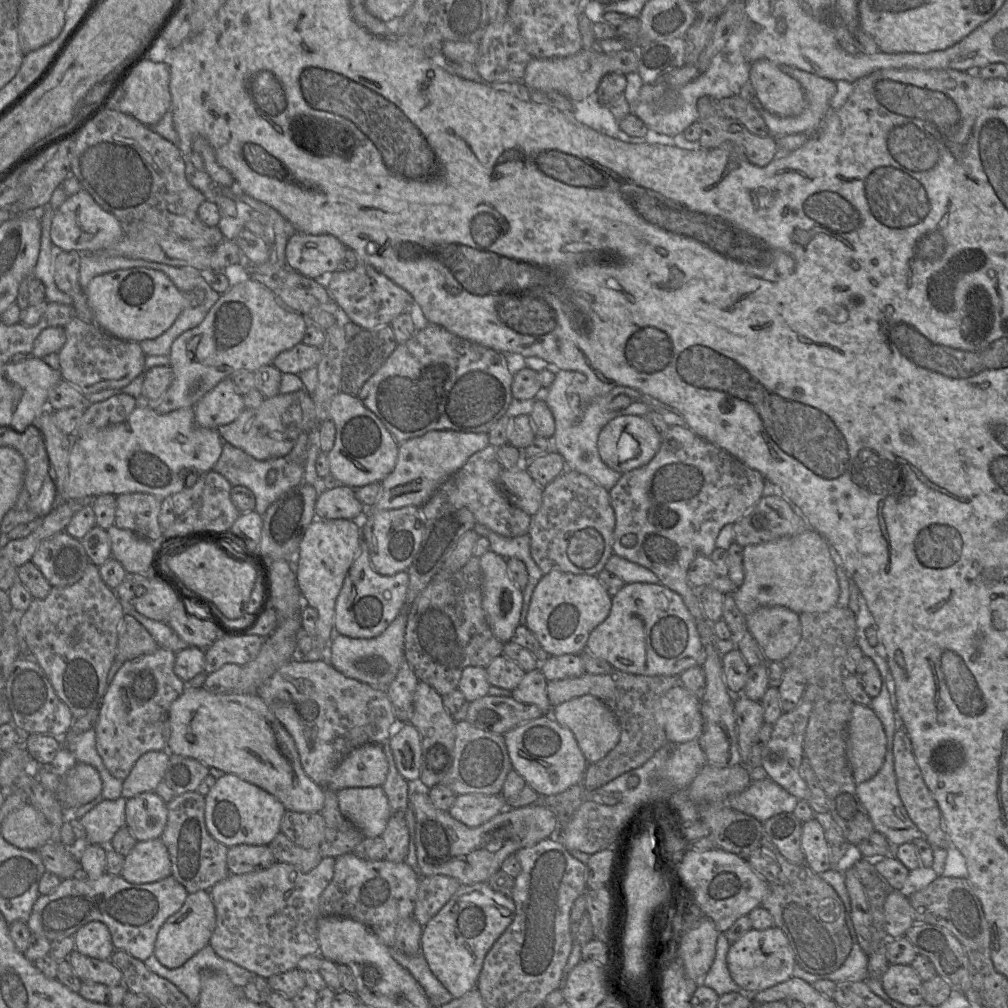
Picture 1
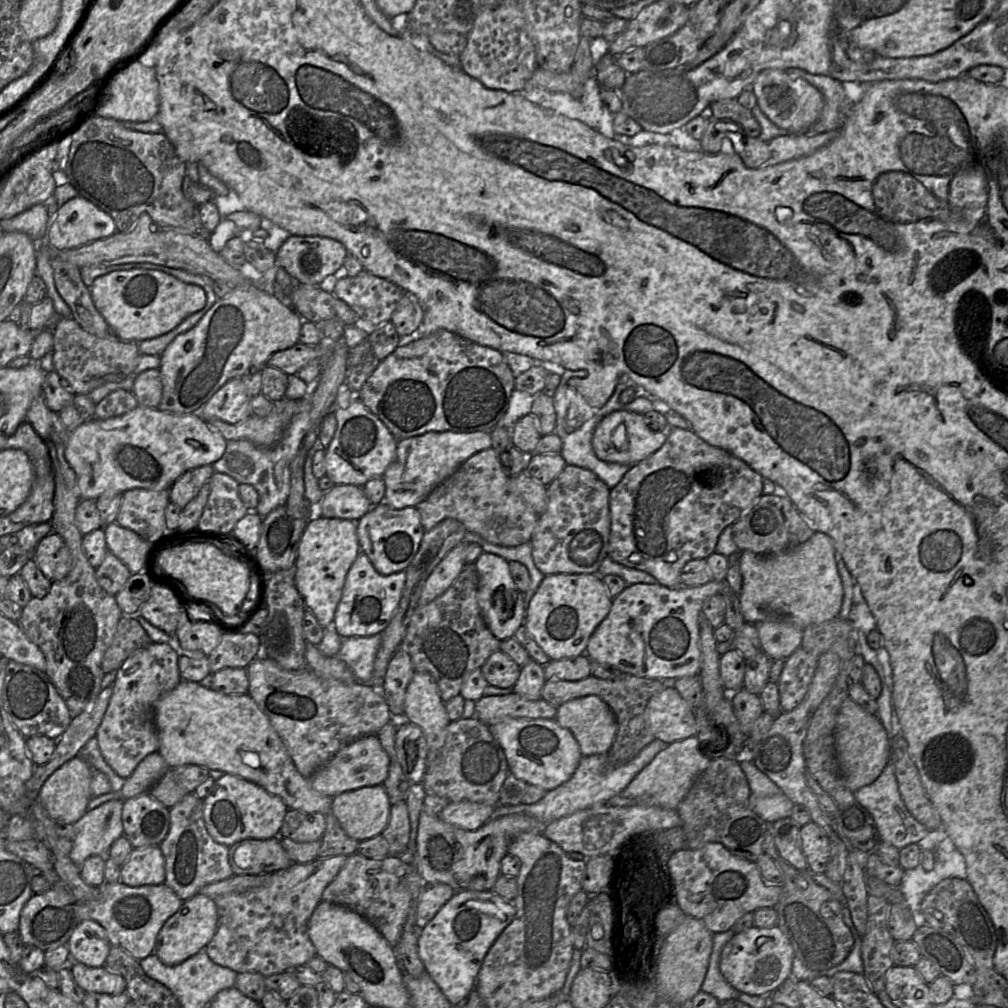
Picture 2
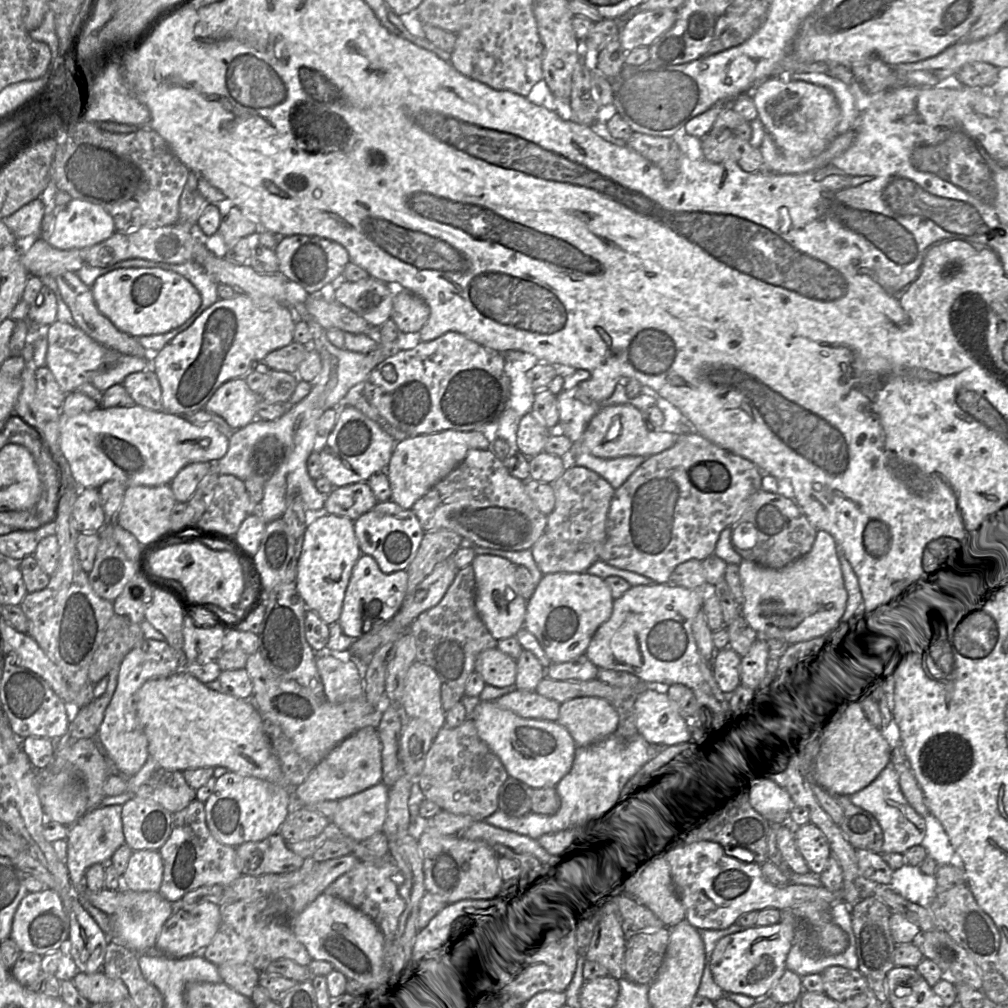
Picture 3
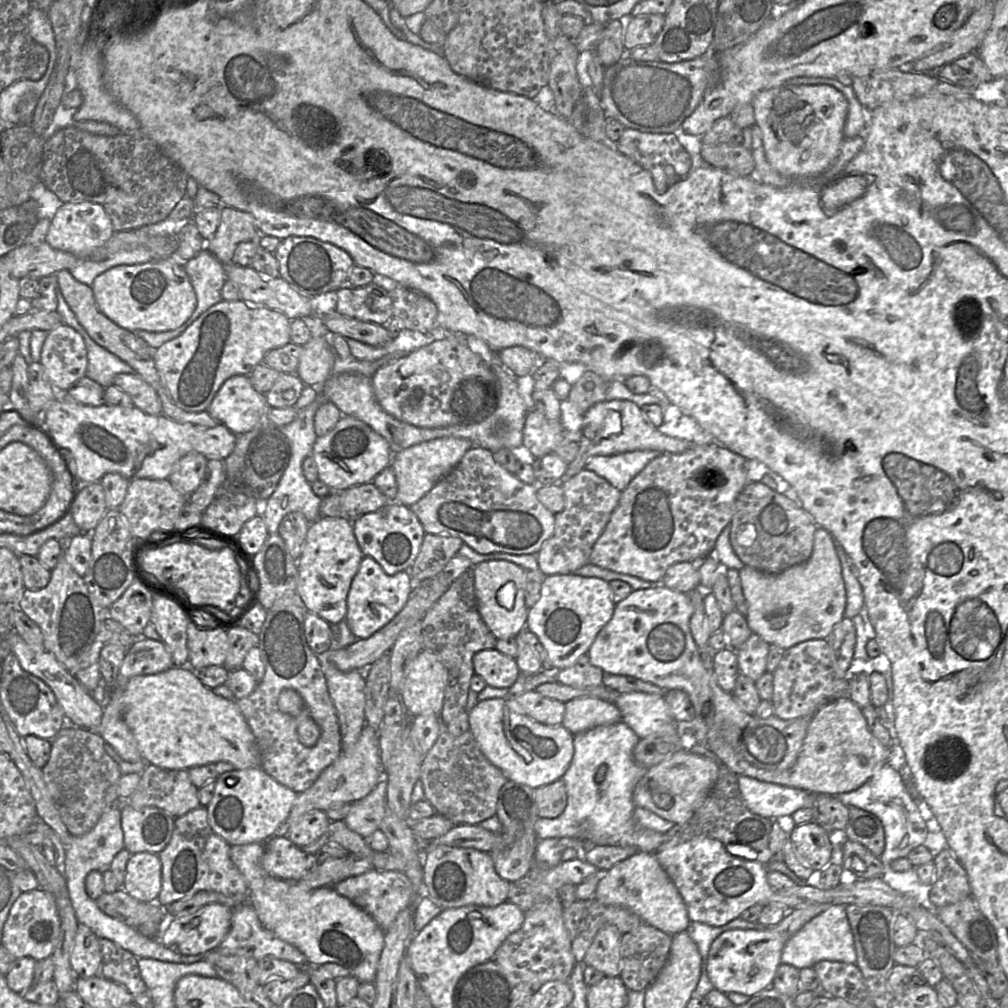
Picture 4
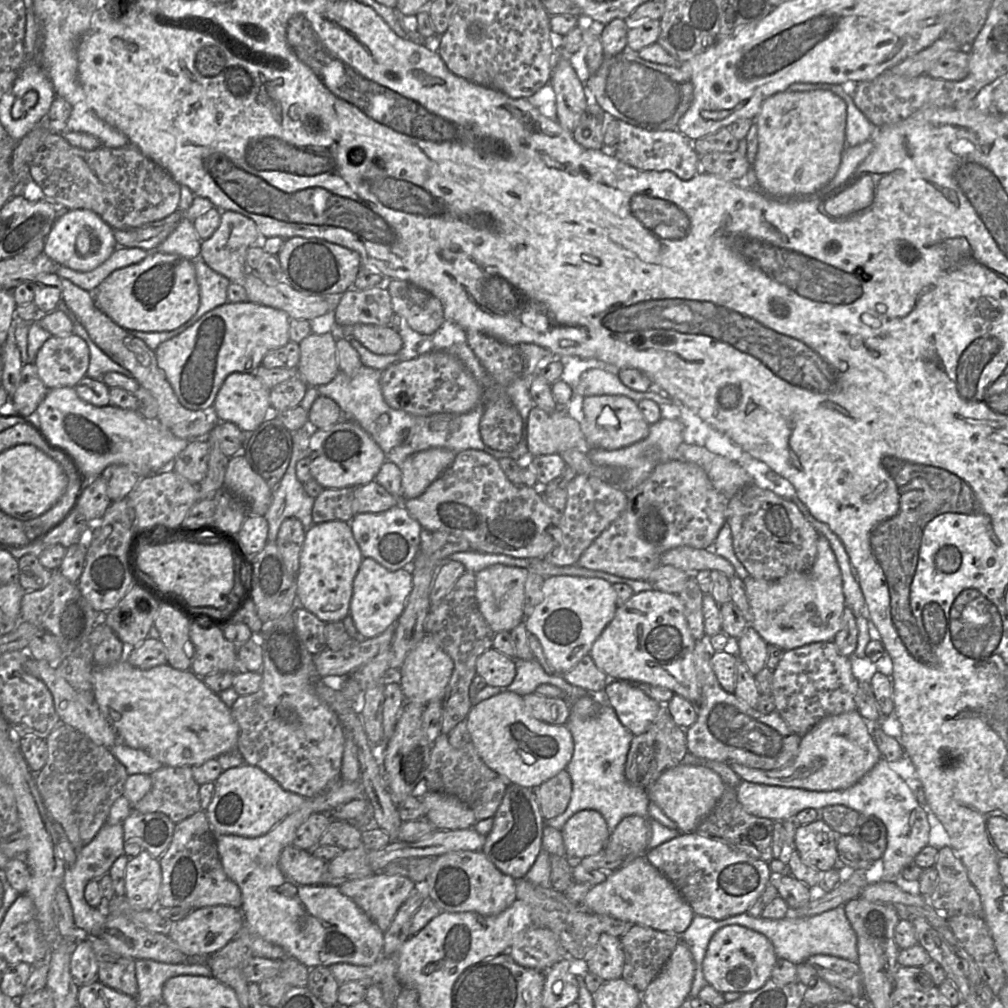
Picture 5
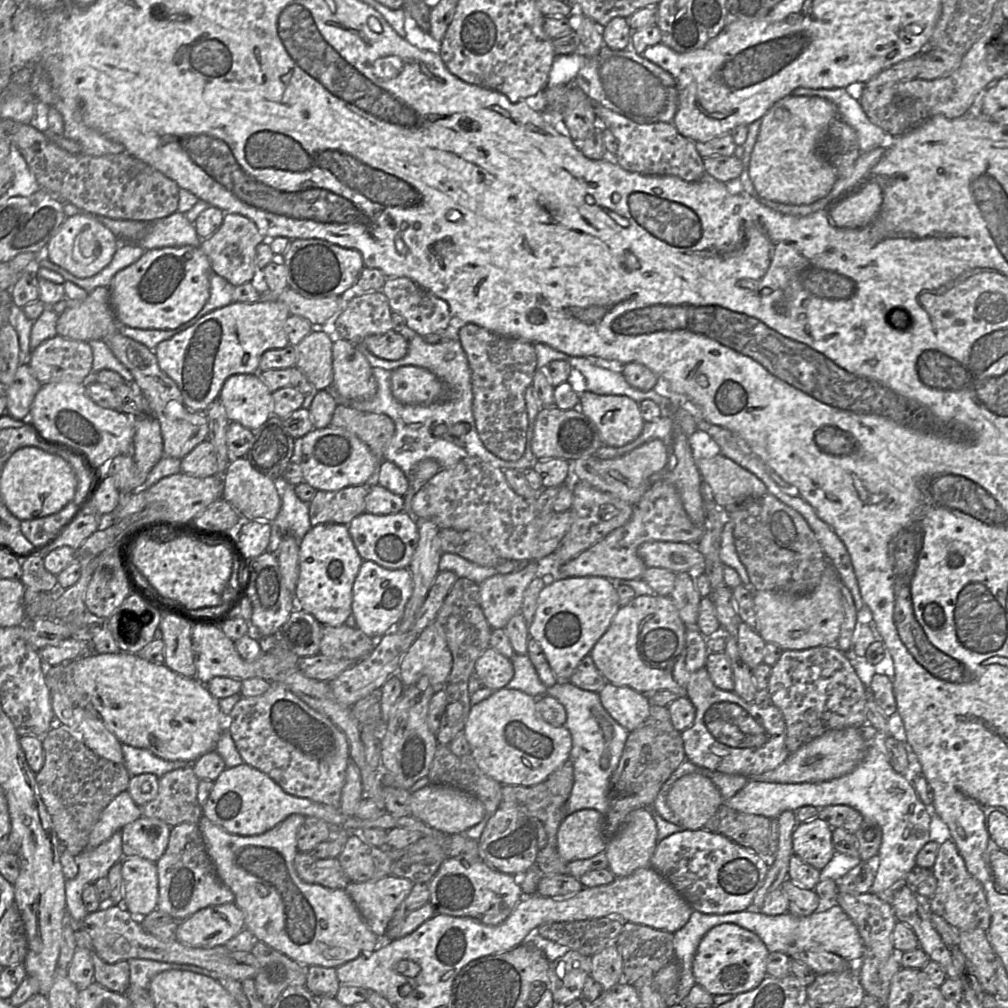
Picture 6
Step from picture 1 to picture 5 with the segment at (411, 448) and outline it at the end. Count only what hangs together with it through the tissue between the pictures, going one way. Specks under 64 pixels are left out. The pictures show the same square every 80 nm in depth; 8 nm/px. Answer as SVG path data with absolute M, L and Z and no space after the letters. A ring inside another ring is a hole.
M430 448L414 453L401 466L401 499L407 501L425 490L454 462L456 453L446 448Z

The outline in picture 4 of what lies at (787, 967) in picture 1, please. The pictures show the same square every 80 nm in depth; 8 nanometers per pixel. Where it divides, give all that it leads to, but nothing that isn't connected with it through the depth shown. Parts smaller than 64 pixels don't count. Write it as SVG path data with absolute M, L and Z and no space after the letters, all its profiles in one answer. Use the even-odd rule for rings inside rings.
M808 903L789 910L776 925L761 929L732 929L721 933L712 942L706 964L714 988L727 993L742 993L749 997L772 986L785 943L804 924L826 910L829 904Z

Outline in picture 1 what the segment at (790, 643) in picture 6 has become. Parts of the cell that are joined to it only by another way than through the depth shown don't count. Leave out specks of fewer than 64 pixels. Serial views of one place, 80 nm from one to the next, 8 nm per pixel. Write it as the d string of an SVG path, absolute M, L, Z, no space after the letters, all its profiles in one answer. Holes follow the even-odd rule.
M813 529L743 547L743 570L743 583L733 592L733 598L744 616L764 606L781 606L801 614L825 612L837 605L840 588L836 565L824 537Z

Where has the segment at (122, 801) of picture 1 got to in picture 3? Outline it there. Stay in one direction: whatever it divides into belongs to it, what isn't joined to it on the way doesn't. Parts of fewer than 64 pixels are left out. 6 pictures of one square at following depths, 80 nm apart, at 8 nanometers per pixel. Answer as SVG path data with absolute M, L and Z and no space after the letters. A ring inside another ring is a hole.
M107 805L88 811L70 827L66 839L68 849L65 865L69 872L72 887L76 891L83 908L108 937L113 937L112 916L92 905L86 898L85 872L95 863L102 863L105 866L106 863L109 863L114 852L126 842L123 832L122 807L123 805Z

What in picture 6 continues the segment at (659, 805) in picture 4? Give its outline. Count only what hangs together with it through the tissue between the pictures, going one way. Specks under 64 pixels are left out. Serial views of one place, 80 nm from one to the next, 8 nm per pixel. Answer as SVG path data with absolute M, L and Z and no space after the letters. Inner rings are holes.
M698 773L676 780L667 794L669 808L678 816L681 827L689 830L704 828L723 803L715 784Z

